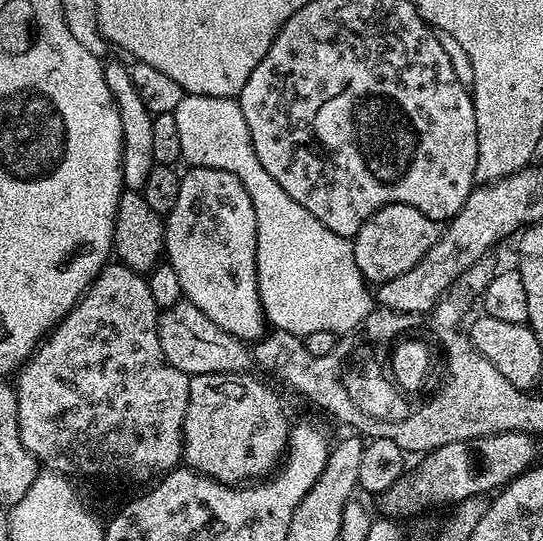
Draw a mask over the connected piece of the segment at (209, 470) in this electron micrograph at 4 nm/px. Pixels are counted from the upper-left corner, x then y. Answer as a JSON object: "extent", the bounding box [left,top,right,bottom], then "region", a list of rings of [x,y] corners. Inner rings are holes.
{"extent":[183,371,290,487],"region":[[[245,371],[243,373],[211,373],[188,378],[190,399],[184,420],[183,464],[229,487],[267,478],[281,464],[288,448],[290,421],[284,418],[284,409],[280,406],[275,391],[270,386],[263,385],[258,378],[251,377],[252,375],[251,372]]]}

